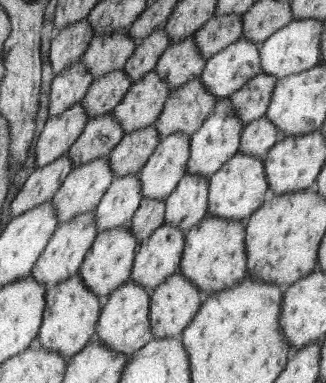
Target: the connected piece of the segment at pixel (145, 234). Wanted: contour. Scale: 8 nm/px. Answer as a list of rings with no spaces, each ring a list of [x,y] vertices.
[[[144,197],[140,208],[129,223],[139,243],[149,239],[166,220],[165,199]]]

